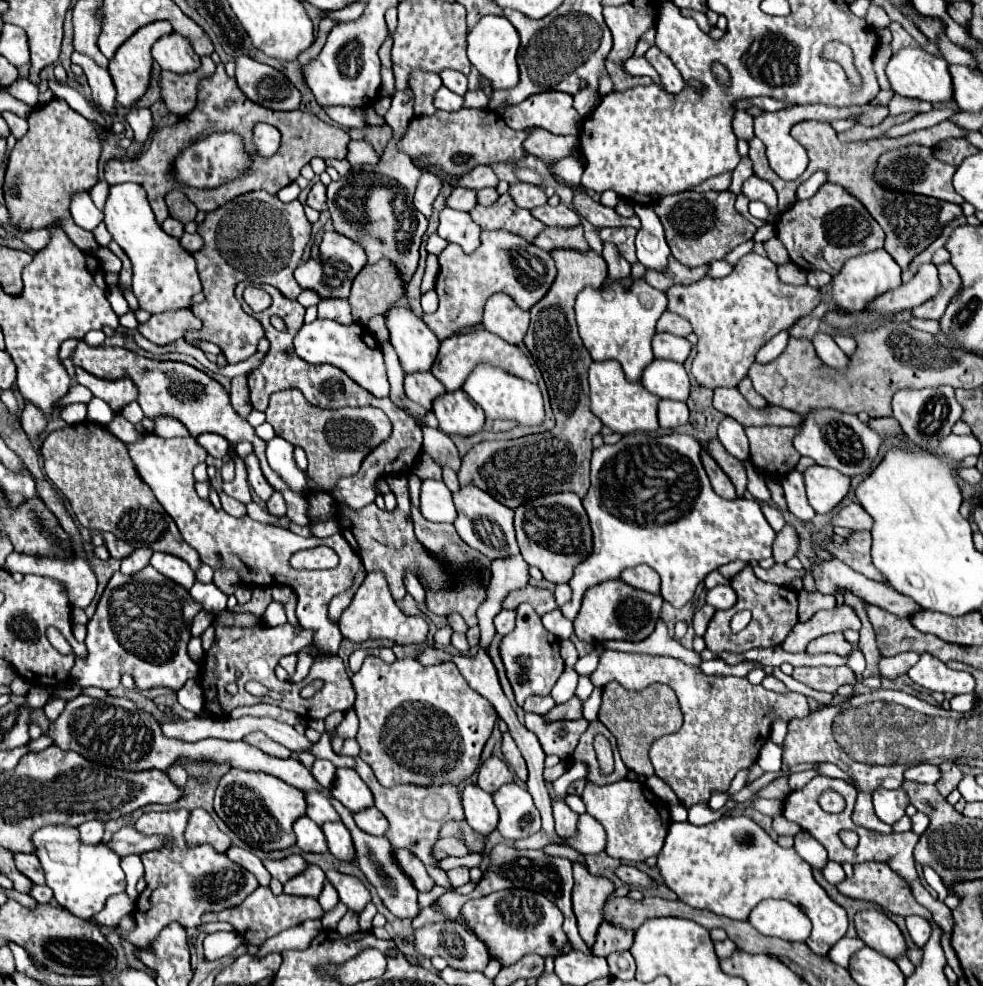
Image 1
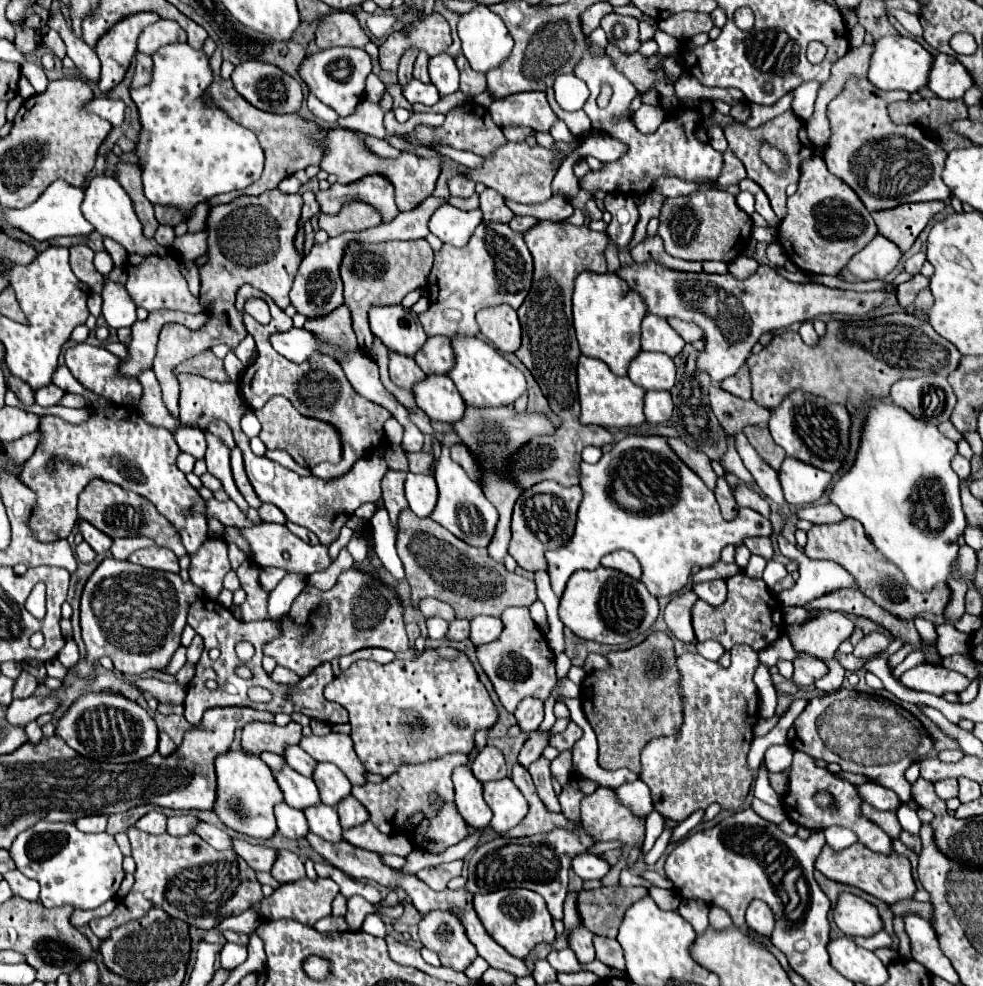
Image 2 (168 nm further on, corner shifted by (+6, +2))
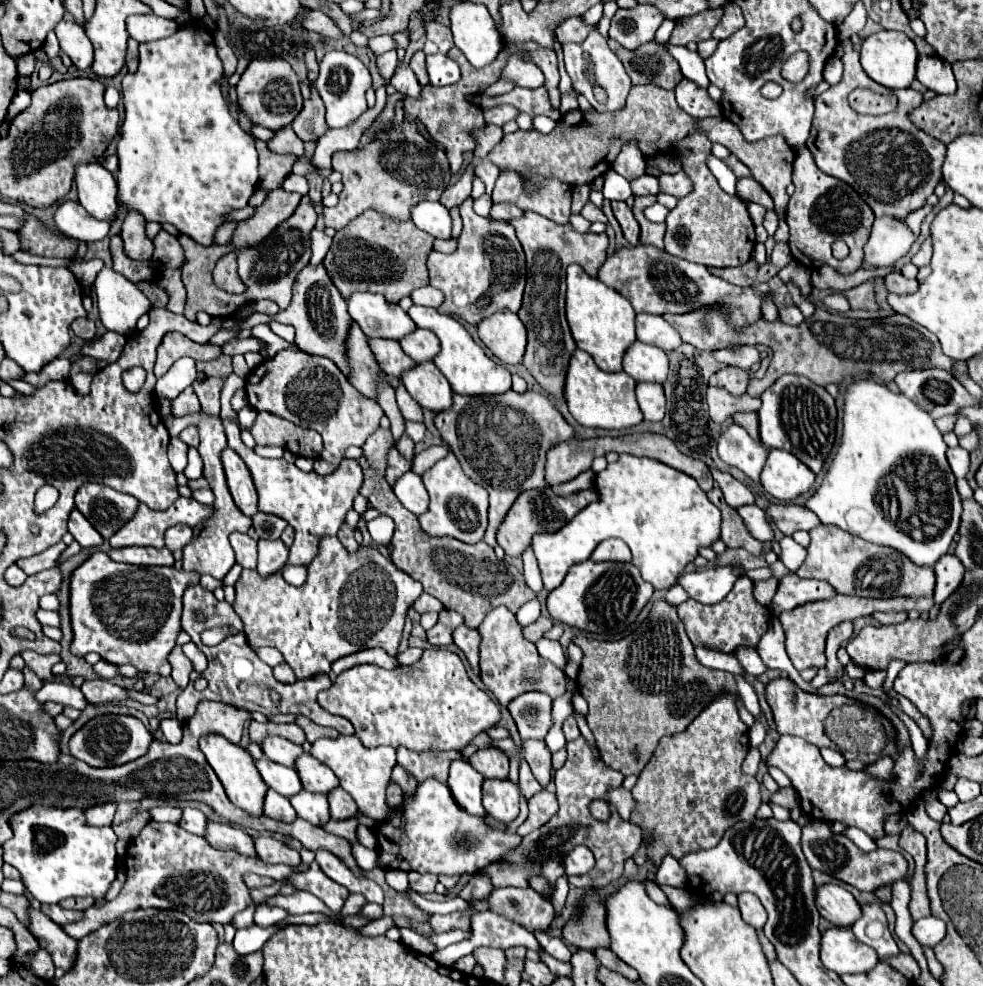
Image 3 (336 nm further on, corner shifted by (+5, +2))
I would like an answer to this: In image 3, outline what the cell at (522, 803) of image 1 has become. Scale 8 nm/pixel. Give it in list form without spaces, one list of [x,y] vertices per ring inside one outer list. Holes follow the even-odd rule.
[[[484,780],[482,804],[494,820],[502,824],[512,822],[520,812],[518,802],[520,802],[518,788],[510,780]]]

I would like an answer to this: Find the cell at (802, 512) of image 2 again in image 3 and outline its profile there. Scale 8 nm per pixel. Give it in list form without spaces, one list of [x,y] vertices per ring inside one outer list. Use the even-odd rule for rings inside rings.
[[[770,504],[766,514],[788,536],[796,530],[812,530],[822,524],[820,518],[812,510],[808,510],[806,506],[796,506],[796,504]]]

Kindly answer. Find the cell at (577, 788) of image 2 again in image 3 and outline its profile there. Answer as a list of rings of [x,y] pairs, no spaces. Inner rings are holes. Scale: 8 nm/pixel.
[[[584,738],[568,742],[566,750],[568,750],[568,760],[554,774],[556,796],[558,796],[558,804],[560,804],[558,814],[548,824],[538,828],[536,832],[524,836],[520,846],[510,848],[500,860],[484,866],[482,870],[472,872],[472,874],[462,874],[460,882],[456,886],[452,886],[448,890],[448,894],[460,892],[460,888],[464,888],[464,884],[468,884],[470,878],[480,876],[480,874],[490,876],[494,888],[502,888],[502,886],[528,888],[532,876],[544,876],[548,880],[550,890],[554,892],[556,880],[562,876],[562,870],[564,870],[564,866],[562,866],[564,856],[568,852],[572,852],[572,848],[578,844],[588,844],[588,848],[594,850],[594,856],[598,856],[598,868],[604,868],[604,886],[612,884],[614,880],[618,880],[622,876],[624,858],[630,858],[638,850],[638,846],[642,842],[642,830],[640,830],[640,826],[636,826],[632,822],[624,822],[612,806],[610,806],[610,810],[612,810],[610,822],[596,822],[596,818],[592,818],[592,814],[588,810],[588,804],[596,798],[606,800],[606,790],[612,786],[620,786],[624,776],[620,772],[604,766],[604,762],[598,758],[598,754],[588,748]]]

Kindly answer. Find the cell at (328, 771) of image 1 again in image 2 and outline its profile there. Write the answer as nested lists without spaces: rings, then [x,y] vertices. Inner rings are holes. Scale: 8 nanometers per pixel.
[[[285,746],[283,758],[293,770],[297,770],[303,776],[311,776],[315,770],[315,764],[317,764],[301,746]]]

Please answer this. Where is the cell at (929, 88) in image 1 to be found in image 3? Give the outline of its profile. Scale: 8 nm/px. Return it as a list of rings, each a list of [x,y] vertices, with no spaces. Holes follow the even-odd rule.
[[[880,30],[872,36],[868,36],[862,44],[860,50],[860,62],[864,72],[876,80],[878,84],[898,90],[898,88],[908,88],[916,80],[916,64],[918,64],[918,50],[914,42],[904,34],[904,32],[890,32],[890,30]]]

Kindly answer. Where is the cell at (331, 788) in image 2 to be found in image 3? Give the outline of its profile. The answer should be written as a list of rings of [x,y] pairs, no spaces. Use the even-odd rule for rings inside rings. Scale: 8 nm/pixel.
[[[302,754],[298,758],[296,770],[298,770],[298,776],[304,784],[304,790],[308,790],[308,792],[328,794],[328,792],[332,792],[332,788],[340,786],[336,774],[328,766],[324,766],[316,758],[312,758],[310,754]]]

